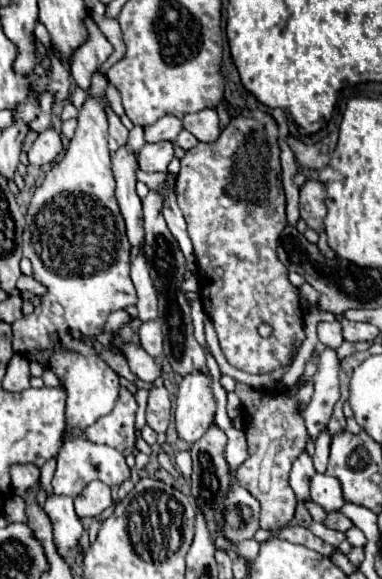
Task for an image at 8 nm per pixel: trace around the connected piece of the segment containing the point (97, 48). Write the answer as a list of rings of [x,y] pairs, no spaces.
[[[84,16],[84,26],[86,26],[86,40],[80,44],[70,58],[70,74],[74,82],[88,92],[90,88],[90,78],[104,64],[104,60],[112,54],[112,44],[106,40],[106,36],[100,32],[100,28],[94,24],[90,16]]]

